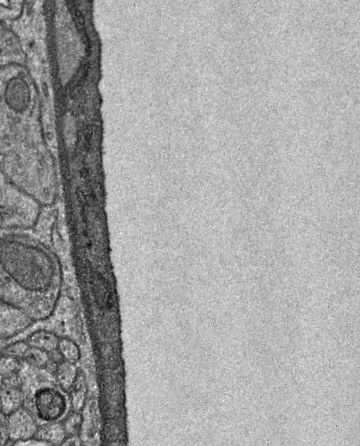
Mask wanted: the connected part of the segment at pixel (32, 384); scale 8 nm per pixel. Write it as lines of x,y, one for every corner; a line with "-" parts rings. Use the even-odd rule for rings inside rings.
25,359
17,369
22,394
22,407
29,411
38,427
63,423
72,412
69,392
63,390
56,374

